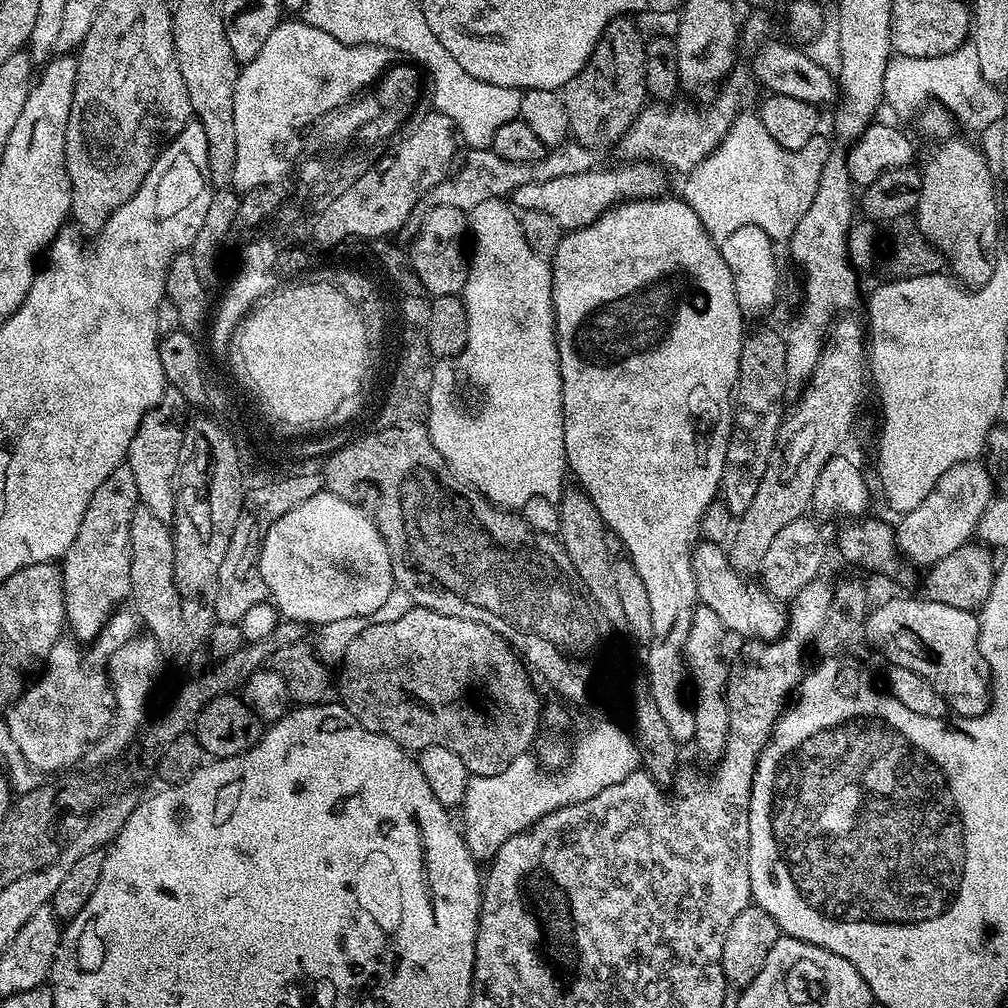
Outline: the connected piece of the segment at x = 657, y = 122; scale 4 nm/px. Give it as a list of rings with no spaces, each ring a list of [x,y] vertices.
[[[736,70],[715,93],[716,101],[706,105],[704,112],[692,104],[673,103],[669,106],[664,102],[649,103],[640,111],[640,117],[632,123],[626,135],[620,139],[618,152],[621,152],[623,159],[628,162],[646,160],[668,170],[677,168],[681,174],[687,174],[724,141],[736,117],[741,115],[747,109],[744,107],[751,102],[752,86],[754,88],[753,77],[749,73],[747,76],[746,73]]]

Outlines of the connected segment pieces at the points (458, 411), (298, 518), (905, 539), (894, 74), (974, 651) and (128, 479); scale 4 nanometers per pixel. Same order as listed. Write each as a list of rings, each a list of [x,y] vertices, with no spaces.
[[[507,199],[482,202],[482,206],[474,206],[470,213],[470,240],[476,245],[470,248],[468,277],[464,283],[462,299],[466,310],[468,333],[466,346],[454,357],[447,360],[436,360],[431,365],[432,381],[429,386],[427,408],[428,436],[434,442],[434,450],[442,456],[445,464],[461,480],[467,482],[476,491],[481,492],[497,508],[520,510],[526,506],[530,498],[546,498],[553,502],[559,501],[566,491],[564,476],[568,472],[568,459],[564,445],[564,411],[562,410],[562,374],[560,359],[556,345],[556,319],[552,309],[552,269],[545,257],[538,255],[526,242],[522,234],[520,217]]]
[[[322,490],[306,502],[294,506],[266,534],[260,548],[260,573],[268,587],[271,603],[286,620],[297,620],[305,626],[323,626],[338,622],[338,618],[371,617],[394,587],[392,556],[376,528],[376,522],[361,505],[352,504],[340,496]]]
[[[968,461],[966,463],[958,463],[951,467],[938,480],[934,490],[922,498],[922,502],[918,502],[918,506],[914,506],[914,510],[903,513],[899,517],[900,525],[895,525],[896,546],[900,549],[900,555],[913,566],[931,566],[937,564],[942,558],[946,558],[946,554],[954,554],[954,550],[961,548],[963,544],[969,543],[976,536],[976,527],[985,513],[986,506],[989,505],[996,492],[996,484],[994,476],[988,473],[988,468],[981,461]]]
[[[971,42],[936,58],[914,59],[893,55],[888,61],[883,79],[885,105],[890,106],[898,115],[917,113],[932,101],[945,108],[959,123],[961,121],[974,130],[995,127],[1006,114],[1004,100],[999,92],[1001,91],[982,74],[978,50]]]
[[[919,598],[920,600],[888,600],[885,604],[880,604],[876,609],[873,607],[871,611],[867,613],[866,619],[862,624],[862,631],[864,630],[864,636],[889,660],[889,665],[905,668],[909,672],[921,675],[922,678],[929,682],[930,686],[934,688],[945,699],[949,709],[953,713],[957,712],[957,717],[967,718],[970,716],[980,716],[986,709],[990,707],[990,701],[992,699],[992,690],[990,687],[990,673],[988,670],[988,663],[982,658],[980,653],[980,647],[978,646],[978,634],[980,633],[980,621],[975,611],[967,612],[962,610],[958,606],[946,606],[942,602],[934,602],[927,598]]]
[[[127,463],[119,464],[106,482],[94,490],[94,498],[90,498],[90,506],[86,506],[82,526],[78,526],[78,535],[62,557],[64,619],[67,631],[77,641],[91,641],[102,631],[114,609],[129,599],[130,518],[134,518],[134,510],[139,504],[134,470],[130,470]]]

